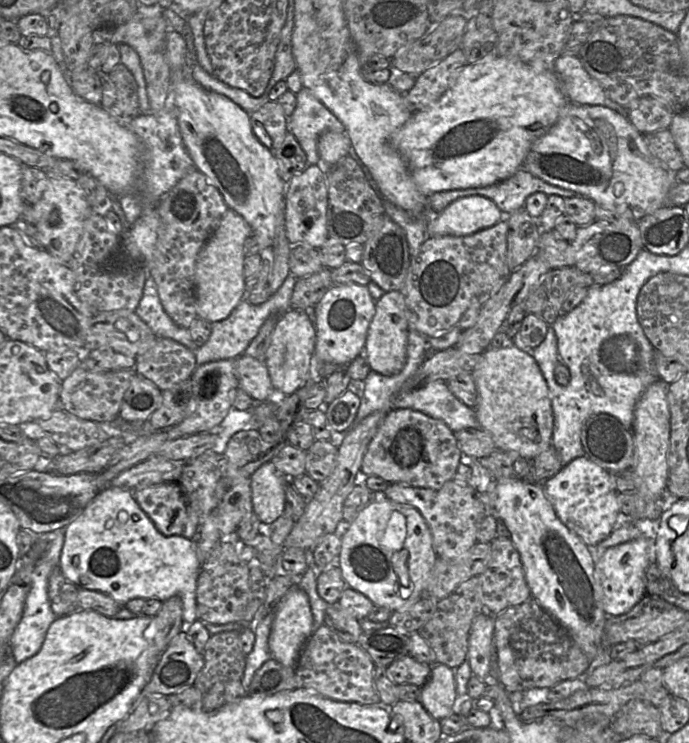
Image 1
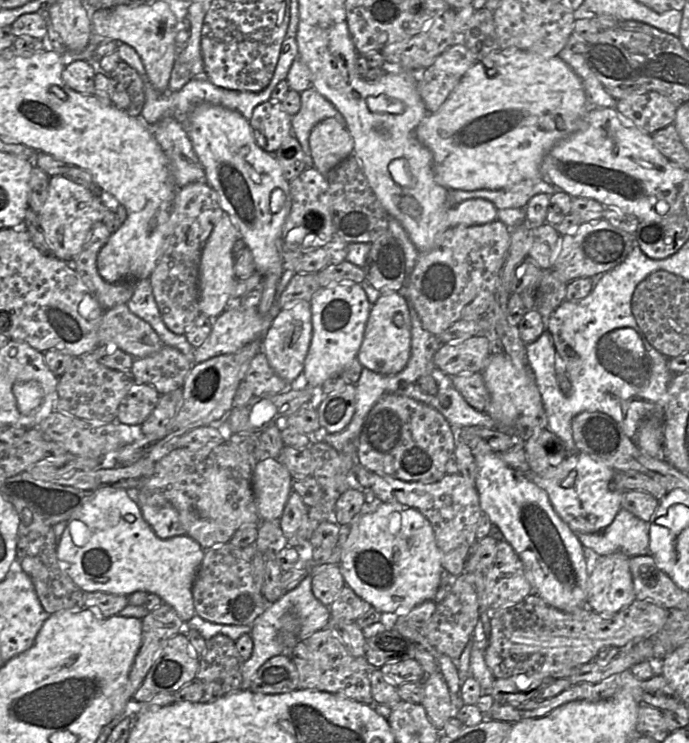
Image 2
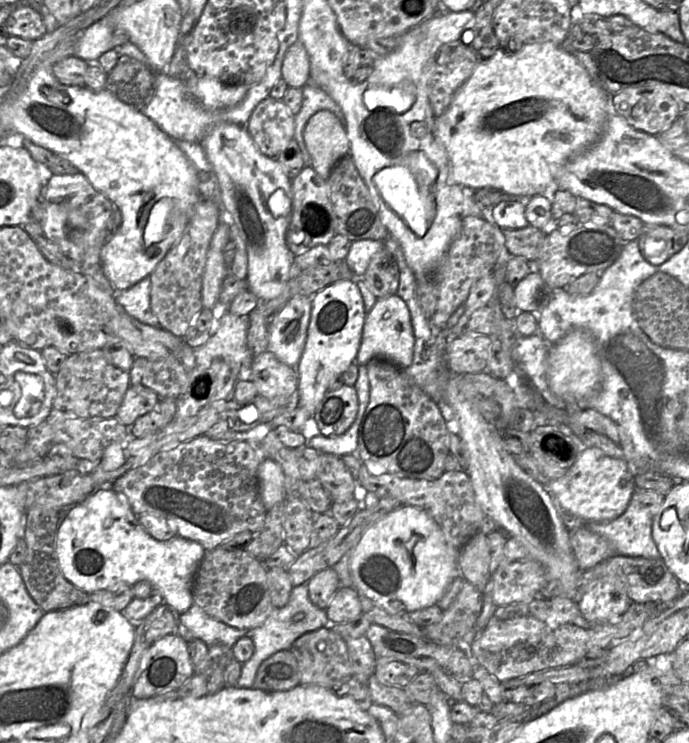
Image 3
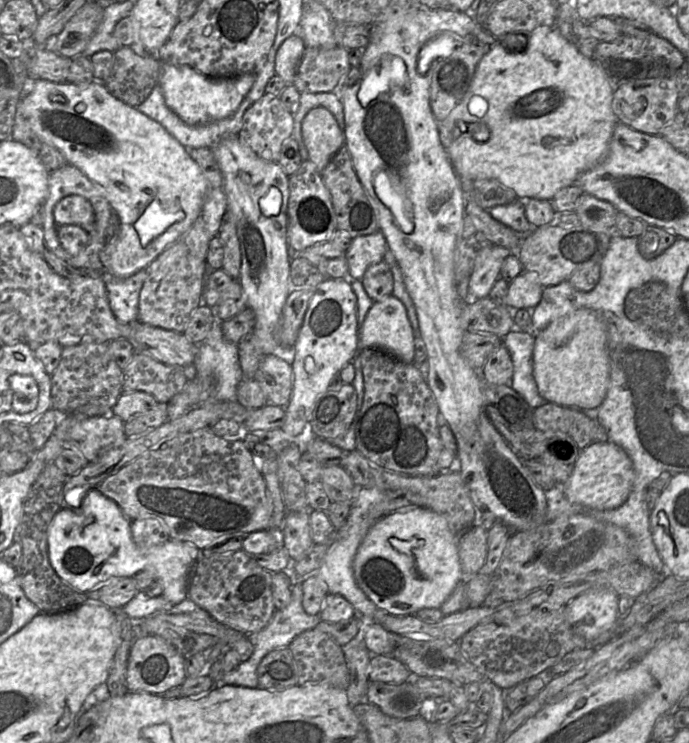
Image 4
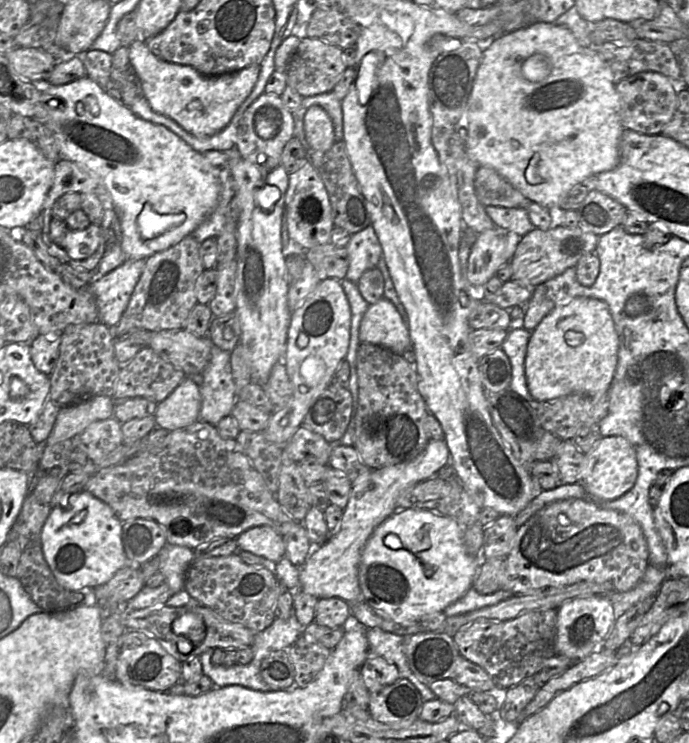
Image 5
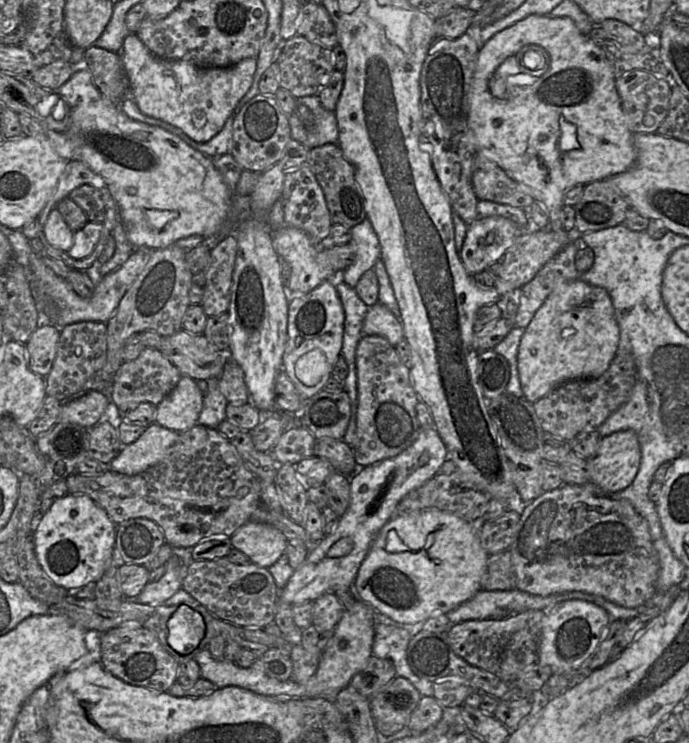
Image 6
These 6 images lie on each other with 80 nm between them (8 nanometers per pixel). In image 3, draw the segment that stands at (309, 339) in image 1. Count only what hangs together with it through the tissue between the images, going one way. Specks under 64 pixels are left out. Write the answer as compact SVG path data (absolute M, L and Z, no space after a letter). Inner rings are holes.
M307 295L293 297L271 321L267 351L282 363L296 368L303 354L311 316L311 299Z

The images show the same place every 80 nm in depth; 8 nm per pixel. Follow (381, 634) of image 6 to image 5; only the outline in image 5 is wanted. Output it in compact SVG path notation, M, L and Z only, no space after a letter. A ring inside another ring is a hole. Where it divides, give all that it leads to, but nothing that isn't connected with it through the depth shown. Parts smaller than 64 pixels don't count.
M367 628L367 640L369 653L373 656L381 656L387 661L395 664L398 668L400 678L409 680L420 692L425 701L436 699L428 685L420 681L411 671L405 654L405 637L380 628Z

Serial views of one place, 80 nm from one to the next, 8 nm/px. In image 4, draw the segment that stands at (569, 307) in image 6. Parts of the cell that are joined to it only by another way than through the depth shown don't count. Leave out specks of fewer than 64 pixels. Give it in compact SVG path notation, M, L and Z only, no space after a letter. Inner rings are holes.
M579 309L575 310L571 313L568 313L564 316L561 316L551 322L545 329L539 331L535 335L535 344L533 350L533 376L539 391L539 394L550 403L555 403L560 406L566 406L571 408L579 409L585 413L594 413L596 417L596 409L601 405L603 402L608 386L610 381L610 363L607 354L606 348L607 342L607 333L606 333L606 325L603 321L602 317L594 310L591 309Z

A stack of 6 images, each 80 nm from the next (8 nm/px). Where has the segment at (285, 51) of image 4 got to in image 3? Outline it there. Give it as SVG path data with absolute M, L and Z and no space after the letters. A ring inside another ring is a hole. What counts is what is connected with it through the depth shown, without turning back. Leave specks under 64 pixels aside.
M300 41L293 43L286 51L281 76L288 87L303 88L311 82L309 56Z

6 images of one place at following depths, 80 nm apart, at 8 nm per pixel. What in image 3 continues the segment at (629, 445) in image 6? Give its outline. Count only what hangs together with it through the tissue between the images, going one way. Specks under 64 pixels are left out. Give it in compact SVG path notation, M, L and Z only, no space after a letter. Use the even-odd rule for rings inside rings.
M581 448L566 474L549 480L545 487L562 511L587 521L604 522L622 512L633 492L633 477L623 459L608 456L595 448Z

